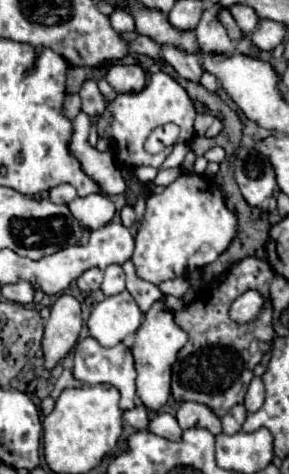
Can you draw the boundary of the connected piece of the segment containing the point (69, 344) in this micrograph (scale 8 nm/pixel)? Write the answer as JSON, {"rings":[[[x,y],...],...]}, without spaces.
{"rings":[[[61,295],[51,307],[51,317],[45,321],[43,357],[45,369],[53,369],[77,343],[83,327],[81,305],[73,295]]]}

